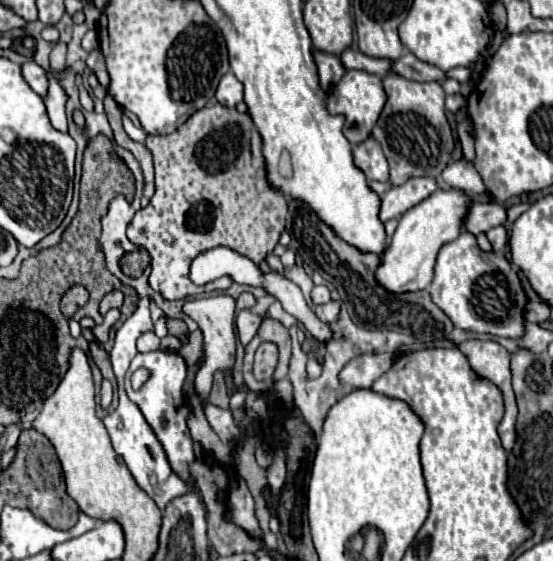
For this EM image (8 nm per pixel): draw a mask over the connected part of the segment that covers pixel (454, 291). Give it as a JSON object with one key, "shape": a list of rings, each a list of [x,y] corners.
{"shape":[[[463,230],[459,234],[459,238],[455,238],[453,242],[445,244],[439,250],[437,264],[435,264],[435,276],[427,290],[431,292],[433,302],[453,320],[455,328],[485,332],[485,334],[493,334],[493,336],[505,336],[505,338],[513,338],[513,340],[521,340],[525,334],[525,306],[527,306],[529,298],[523,290],[517,270],[503,254],[483,252],[477,246],[477,238],[467,230]]]}

